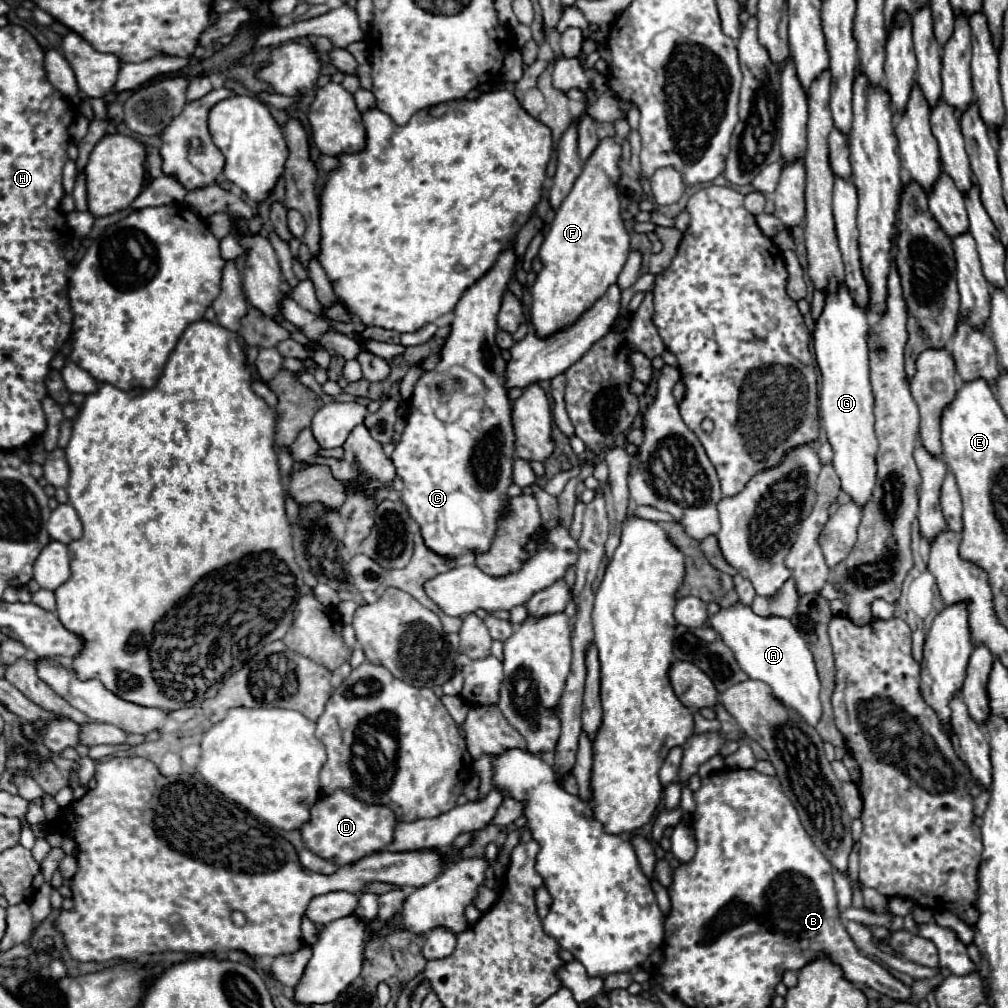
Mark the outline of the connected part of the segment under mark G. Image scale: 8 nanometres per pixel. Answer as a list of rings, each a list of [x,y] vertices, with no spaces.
[[[838,283],[836,291],[824,297],[824,309],[814,327],[814,351],[822,373],[820,387],[820,419],[828,441],[834,449],[834,469],[846,491],[858,505],[864,505],[876,483],[876,451],[874,435],[874,391],[870,385],[868,365],[868,321],[864,309],[854,301],[846,283]]]

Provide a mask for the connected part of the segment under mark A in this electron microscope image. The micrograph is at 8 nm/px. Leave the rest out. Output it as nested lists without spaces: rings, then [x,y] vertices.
[[[742,601],[720,609],[716,615],[708,619],[710,627],[714,627],[724,643],[734,651],[738,665],[750,679],[764,681],[772,687],[776,699],[786,703],[788,707],[794,707],[806,723],[816,725],[820,719],[820,681],[816,675],[812,653],[798,633],[798,629],[790,623],[786,617],[762,617],[756,615],[750,605],[744,605]]]

